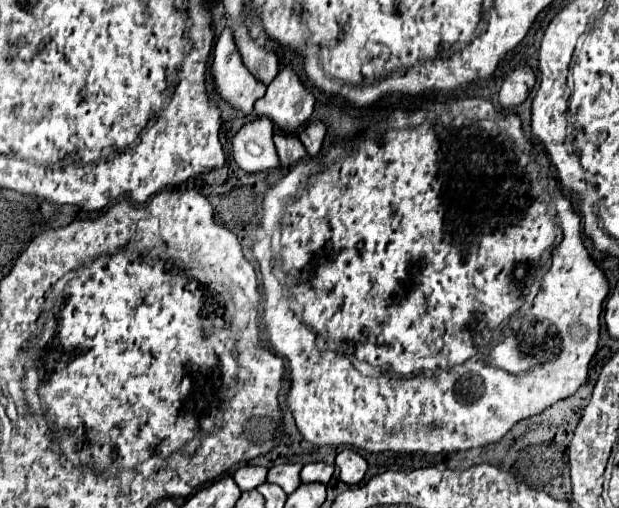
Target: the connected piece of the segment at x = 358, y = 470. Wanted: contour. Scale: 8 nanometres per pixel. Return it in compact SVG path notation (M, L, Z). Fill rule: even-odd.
M351 448L341 450L337 454L337 462L335 464L339 466L339 472L341 472L339 478L345 484L349 484L349 486L359 484L363 480L365 472L367 472L367 462L355 450L351 450Z

